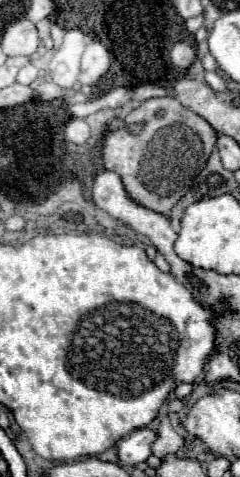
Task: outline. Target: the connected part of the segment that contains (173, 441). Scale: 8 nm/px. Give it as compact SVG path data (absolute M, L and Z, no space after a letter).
M162 418L158 428L158 440L152 444L152 454L158 458L166 458L168 454L176 454L184 446L184 438L170 426L168 418Z

